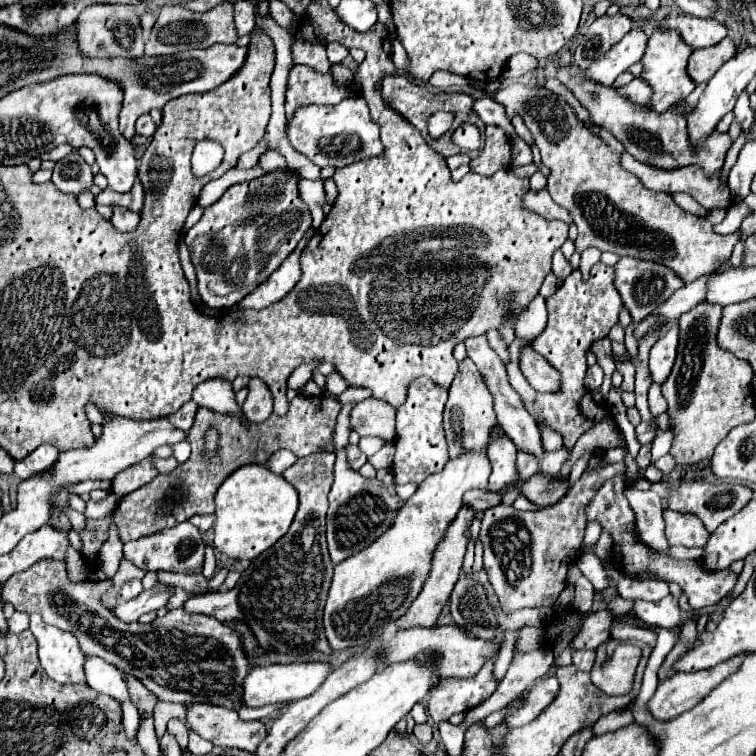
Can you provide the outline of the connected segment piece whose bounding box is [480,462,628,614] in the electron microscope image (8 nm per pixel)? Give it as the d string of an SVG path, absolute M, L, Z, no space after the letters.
M608 464L594 474L582 474L582 478L552 506L540 508L536 512L522 512L514 506L498 504L484 512L480 540L484 544L484 570L488 580L500 600L500 608L512 614L524 606L552 606L560 592L566 588L566 574L572 564L576 564L582 538L586 530L586 518L582 506L590 502L596 490L616 476L628 480L626 464Z

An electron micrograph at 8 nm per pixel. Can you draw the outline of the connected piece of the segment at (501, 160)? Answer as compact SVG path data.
M486 126L486 144L478 158L470 162L470 170L482 176L492 176L494 172L510 166L510 140L496 126Z

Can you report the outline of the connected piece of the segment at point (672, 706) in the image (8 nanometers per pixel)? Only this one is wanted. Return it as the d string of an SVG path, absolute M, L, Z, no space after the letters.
M748 652L746 654L736 654L736 658L730 658L730 662L722 662L722 666L714 666L710 670L700 670L700 672L690 672L690 674L676 672L672 678L668 678L664 684L658 686L656 694L648 702L648 710L660 722L666 722L666 720L672 720L672 718L680 716L682 712L686 712L686 710L694 708L698 702L702 702L702 698L706 698L710 694L710 690L714 690L724 678L734 674L738 670L738 666L744 662L746 656L748 656Z

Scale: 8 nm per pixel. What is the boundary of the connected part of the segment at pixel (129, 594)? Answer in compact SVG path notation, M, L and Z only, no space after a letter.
M128 580L128 582L122 586L122 590L120 590L122 600L130 600L130 598L138 596L140 592L142 592L142 582L140 582L140 580Z

